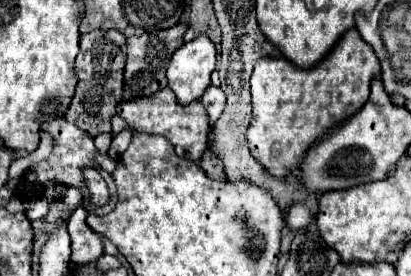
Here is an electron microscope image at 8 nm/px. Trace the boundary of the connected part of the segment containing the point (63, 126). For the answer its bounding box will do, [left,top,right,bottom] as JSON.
[18,118,112,216]

